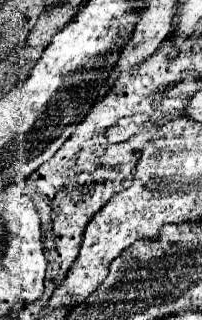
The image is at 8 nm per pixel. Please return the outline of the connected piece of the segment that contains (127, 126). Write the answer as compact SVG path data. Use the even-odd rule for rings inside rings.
M137 113L133 117L123 117L123 119L115 121L113 125L109 125L105 129L105 135L107 135L109 143L123 143L123 141L129 141L133 135L137 135L139 127L149 127L149 125L151 125L149 115Z

